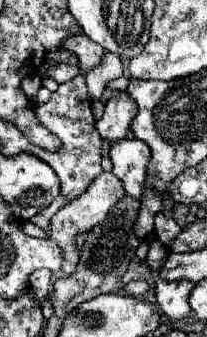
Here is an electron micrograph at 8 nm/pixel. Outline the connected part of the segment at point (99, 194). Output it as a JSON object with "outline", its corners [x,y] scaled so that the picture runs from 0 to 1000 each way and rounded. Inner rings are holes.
{"outline":[[[493,513],[483,531],[464,531],[464,543],[444,543],[444,555],[415,567],[415,579],[396,579],[367,602],[329,602],[309,608],[309,620],[290,620],[251,650],[242,650],[242,691],[232,703],[261,709],[309,757],[300,774],[300,804],[319,816],[338,816],[348,804],[367,804],[377,786],[377,751],[367,751],[367,697],[435,685],[454,668],[473,668],[512,632],[531,626],[531,614],[580,591],[580,579],[599,579],[599,555],[580,555],[580,537],[560,531],[560,519],[541,513]]]}

